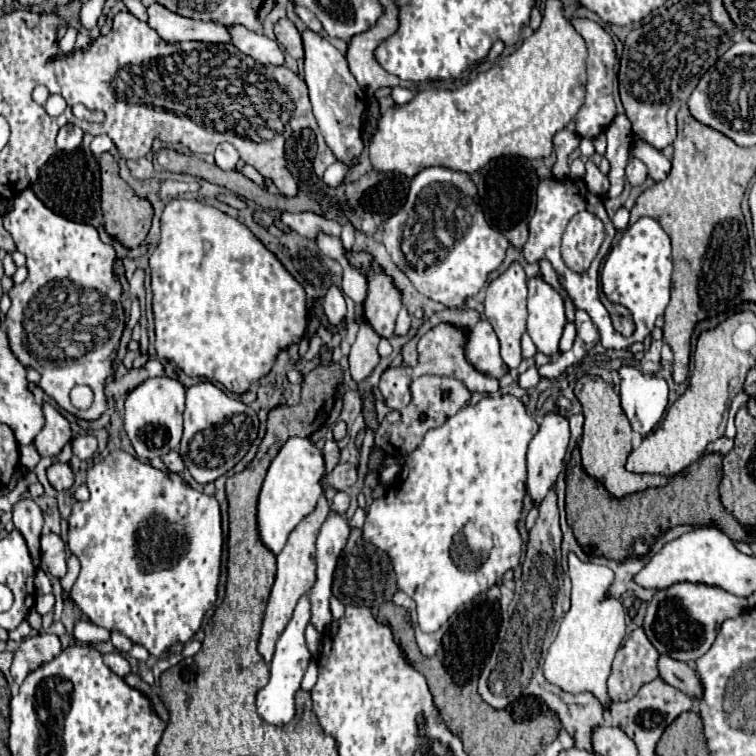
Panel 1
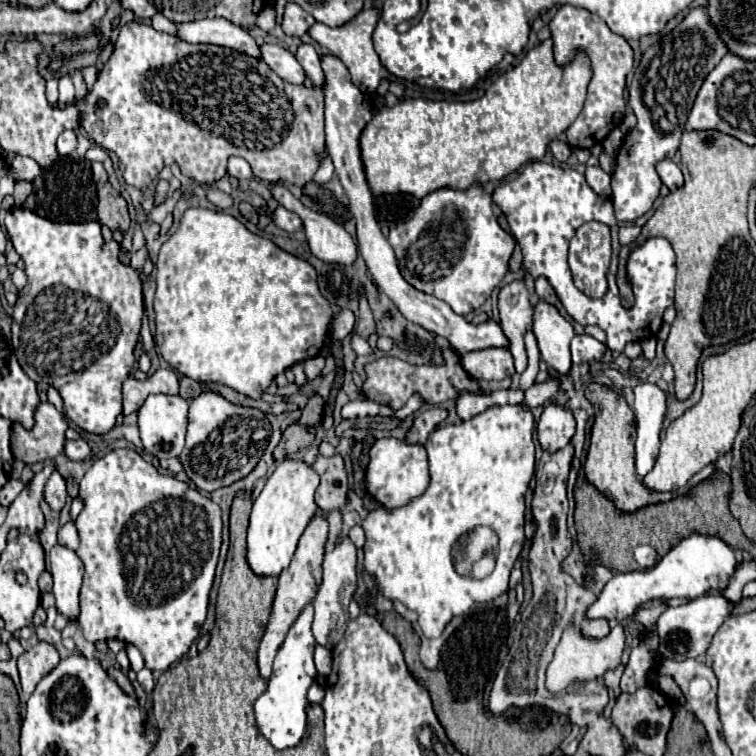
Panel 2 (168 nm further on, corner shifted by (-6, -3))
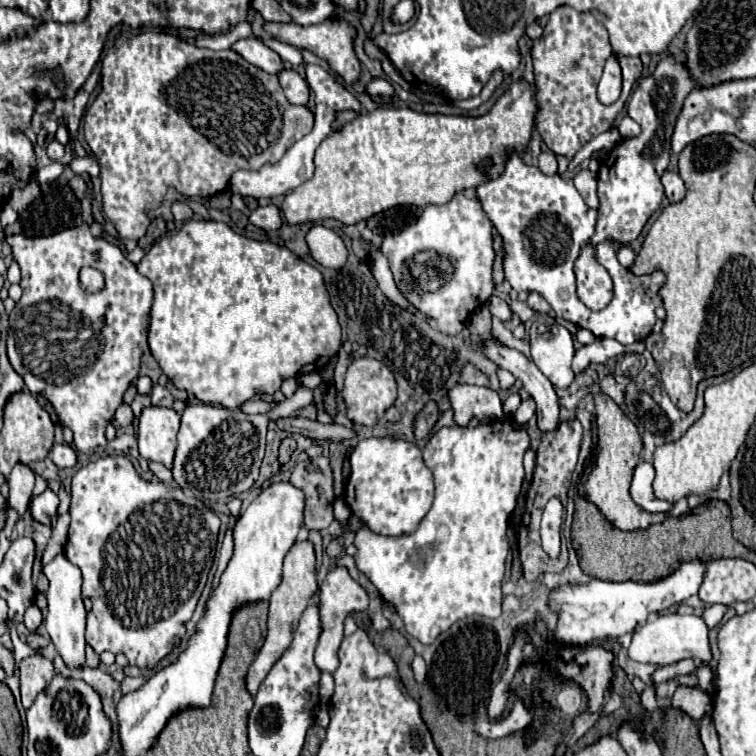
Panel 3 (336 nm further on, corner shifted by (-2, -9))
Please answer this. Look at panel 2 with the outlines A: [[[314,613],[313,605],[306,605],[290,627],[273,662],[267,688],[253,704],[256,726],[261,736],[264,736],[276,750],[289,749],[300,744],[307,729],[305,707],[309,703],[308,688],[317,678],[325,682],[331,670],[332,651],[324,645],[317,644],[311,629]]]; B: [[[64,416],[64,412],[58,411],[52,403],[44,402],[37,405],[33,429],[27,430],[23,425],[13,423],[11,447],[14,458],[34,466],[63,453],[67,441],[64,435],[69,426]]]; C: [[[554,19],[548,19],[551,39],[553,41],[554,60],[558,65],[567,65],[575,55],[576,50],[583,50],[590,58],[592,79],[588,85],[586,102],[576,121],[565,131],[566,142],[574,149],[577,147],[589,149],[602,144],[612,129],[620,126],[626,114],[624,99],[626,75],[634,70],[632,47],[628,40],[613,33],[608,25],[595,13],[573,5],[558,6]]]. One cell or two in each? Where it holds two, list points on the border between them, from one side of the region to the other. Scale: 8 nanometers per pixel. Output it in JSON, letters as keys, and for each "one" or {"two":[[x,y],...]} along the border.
{"A":{"two":[[316,643],[313,648],[312,660],[317,677]]},"B":"one","C":"one"}

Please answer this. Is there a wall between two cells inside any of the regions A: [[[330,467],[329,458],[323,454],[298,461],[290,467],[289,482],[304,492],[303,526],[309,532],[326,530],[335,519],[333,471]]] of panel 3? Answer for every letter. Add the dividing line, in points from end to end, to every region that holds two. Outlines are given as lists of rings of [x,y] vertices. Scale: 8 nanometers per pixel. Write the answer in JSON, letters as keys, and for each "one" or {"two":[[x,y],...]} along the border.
{"A":"one"}

